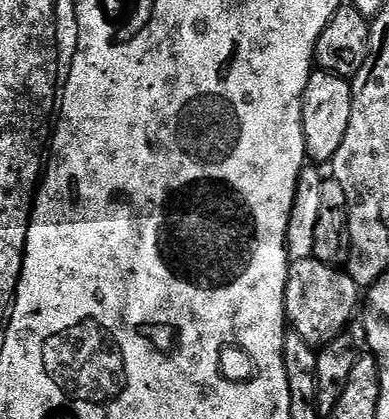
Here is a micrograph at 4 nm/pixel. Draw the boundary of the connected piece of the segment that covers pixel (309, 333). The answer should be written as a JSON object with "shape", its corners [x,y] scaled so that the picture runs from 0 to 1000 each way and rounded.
{"shape":[[[769,618],[743,630],[743,659],[738,661],[738,680],[733,683],[733,759],[740,778],[758,795],[769,795],[769,804],[779,804],[779,814],[789,814],[789,823],[807,833],[838,828],[851,814],[861,814],[861,804],[871,804],[887,792],[887,783],[910,768],[915,747],[923,742],[923,723],[918,733],[918,702],[923,687],[913,668],[900,661],[895,644],[877,637],[853,637],[817,618]]]}

